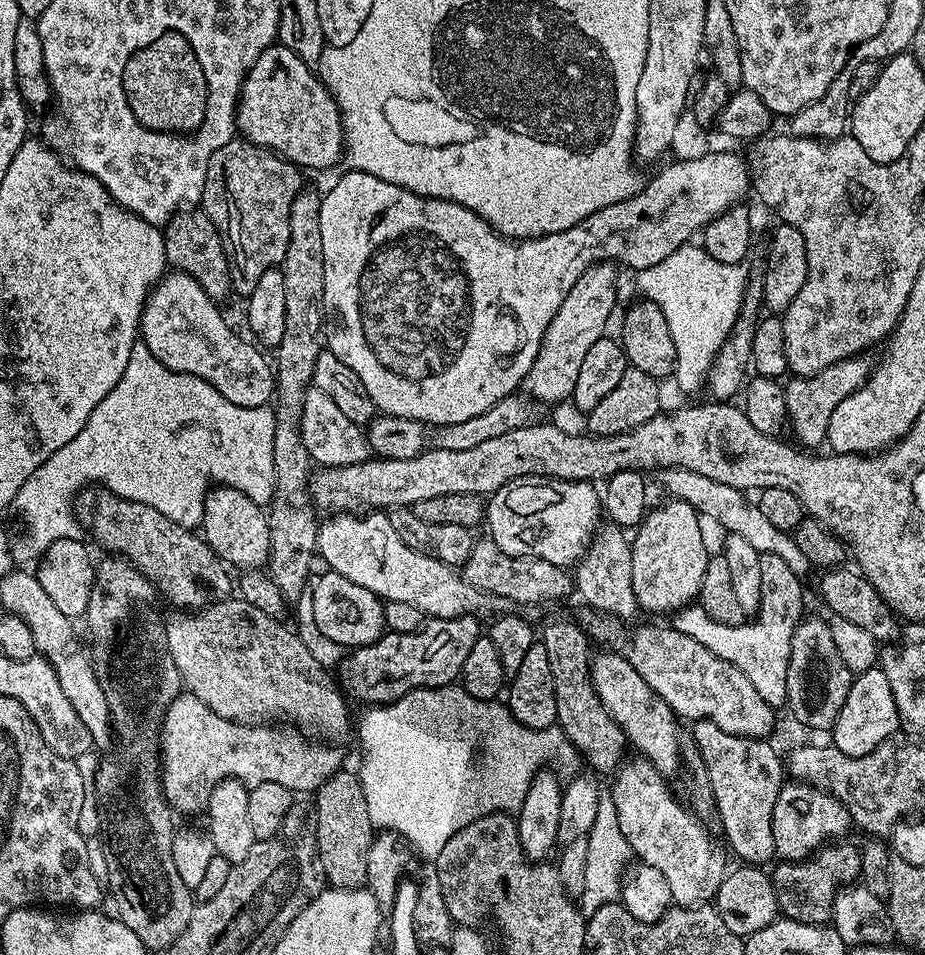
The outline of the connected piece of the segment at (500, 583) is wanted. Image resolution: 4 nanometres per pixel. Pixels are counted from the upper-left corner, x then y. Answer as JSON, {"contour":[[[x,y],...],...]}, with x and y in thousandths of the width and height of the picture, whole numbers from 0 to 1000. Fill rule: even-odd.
{"contour":[[[530,563],[516,564],[510,578],[499,592],[499,602],[515,616],[532,624],[547,626],[552,634],[588,632],[591,628],[605,628],[609,624],[618,624],[621,603],[615,596],[599,593],[586,584],[576,582],[552,582],[547,580]]]}

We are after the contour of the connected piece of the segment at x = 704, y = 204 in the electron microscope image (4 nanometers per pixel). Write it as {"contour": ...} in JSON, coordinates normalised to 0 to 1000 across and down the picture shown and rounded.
{"contour":[[[771,158],[769,162],[763,162],[749,168],[733,168],[728,166],[726,172],[722,172],[705,190],[697,192],[691,201],[686,201],[681,207],[677,207],[672,212],[664,212],[659,216],[655,216],[649,220],[643,226],[635,226],[631,230],[627,230],[621,237],[616,237],[612,243],[600,243],[590,247],[578,247],[576,251],[563,251],[555,253],[552,250],[541,246],[536,240],[530,238],[525,231],[512,220],[508,220],[504,216],[499,216],[495,212],[486,212],[485,209],[475,209],[474,207],[465,207],[464,205],[453,205],[443,199],[439,199],[435,195],[426,195],[422,191],[417,191],[413,186],[404,186],[404,182],[396,182],[395,180],[373,179],[373,184],[360,195],[354,202],[349,202],[346,212],[346,231],[348,232],[348,270],[352,279],[352,299],[350,301],[350,321],[357,328],[357,347],[352,352],[354,368],[360,369],[365,375],[370,375],[370,379],[374,379],[374,383],[378,383],[378,387],[383,387],[383,392],[387,392],[387,396],[391,400],[391,404],[396,404],[396,413],[400,413],[400,417],[406,423],[408,428],[414,435],[429,436],[430,438],[443,438],[444,440],[453,440],[459,446],[475,446],[478,444],[490,444],[491,442],[504,442],[504,438],[514,438],[517,434],[521,434],[521,429],[530,429],[530,425],[534,425],[534,421],[538,421],[543,417],[555,414],[565,403],[569,392],[573,387],[573,383],[577,383],[577,375],[582,375],[582,366],[586,362],[586,354],[590,350],[590,341],[595,341],[595,333],[599,333],[599,329],[603,329],[603,320],[608,320],[608,312],[612,312],[612,308],[616,304],[616,299],[621,299],[621,295],[625,295],[625,291],[629,291],[629,287],[634,287],[634,283],[638,277],[645,274],[669,274],[671,277],[677,272],[683,272],[683,282],[686,276],[696,276],[696,272],[711,272],[716,274],[720,270],[724,270],[724,266],[729,266],[738,258],[745,254],[749,249],[748,246],[756,244],[768,234],[773,226],[779,226],[786,218],[795,218],[801,213],[800,209],[808,201],[811,201],[811,177],[808,166],[803,162],[800,163],[796,159],[777,159]]]}

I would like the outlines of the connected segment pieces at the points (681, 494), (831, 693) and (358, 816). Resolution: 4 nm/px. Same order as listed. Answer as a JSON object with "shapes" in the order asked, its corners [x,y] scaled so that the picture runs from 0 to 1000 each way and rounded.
{"shapes":[[[[716,490],[712,491],[711,498],[714,498],[715,509],[722,514],[721,518],[725,523],[736,524],[750,530],[750,534],[756,536],[758,541],[772,545],[783,553],[782,556],[799,559],[802,563],[809,564],[815,576],[819,576],[823,581],[840,580],[841,584],[845,584],[850,593],[866,605],[872,604],[872,599],[877,598],[878,592],[875,584],[864,575],[859,562],[834,550],[822,530],[816,525],[811,526],[801,512],[772,505],[759,496],[750,496],[750,492],[741,490]]],[[[876,645],[866,648],[858,660],[854,697],[850,702],[850,741],[863,757],[894,768],[906,752],[906,743],[910,743],[910,735],[915,735],[915,727],[919,727],[923,705],[910,693],[906,676],[902,676],[895,649]]],[[[369,806],[352,815],[339,830],[339,849],[342,894],[346,897],[351,923],[360,930],[397,927],[397,892],[404,876],[404,864],[388,812],[384,807]]]]}

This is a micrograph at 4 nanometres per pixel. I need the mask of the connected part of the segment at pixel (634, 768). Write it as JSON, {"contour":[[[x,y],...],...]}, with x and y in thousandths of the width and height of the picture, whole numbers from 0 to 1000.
{"contour":[[[679,794],[671,799],[664,813],[666,818],[659,826],[668,863],[672,865],[672,873],[677,873],[677,882],[683,888],[684,897],[691,904],[716,911],[724,928],[728,948],[750,951],[773,943],[776,928],[781,928],[789,912],[784,889],[778,889],[770,881],[769,873],[757,860],[760,858],[736,835],[735,839],[726,830],[722,822],[725,820],[720,814],[703,797],[686,795]]]}

